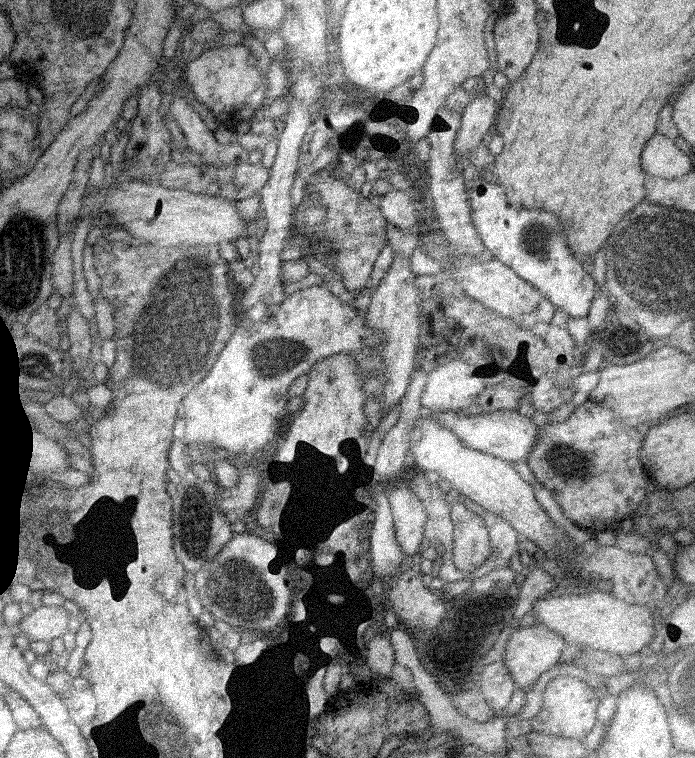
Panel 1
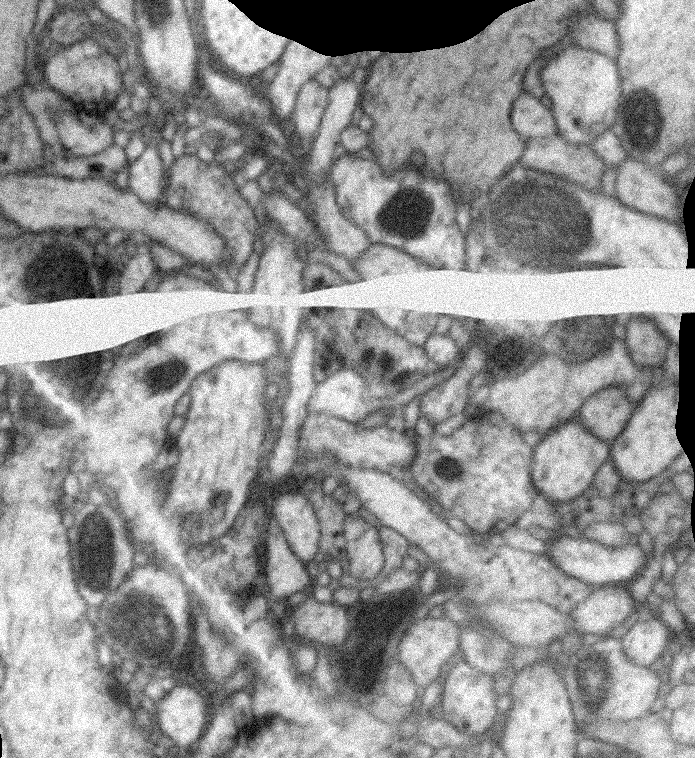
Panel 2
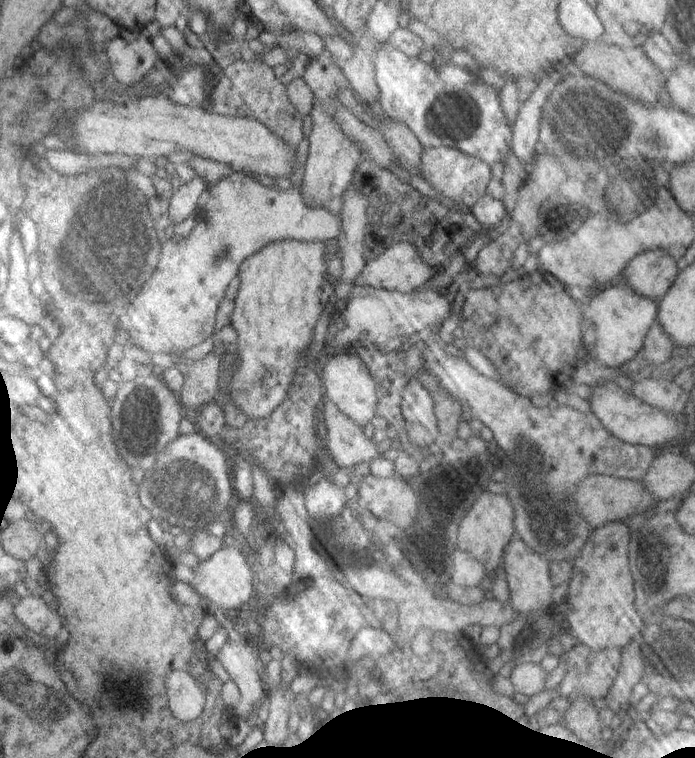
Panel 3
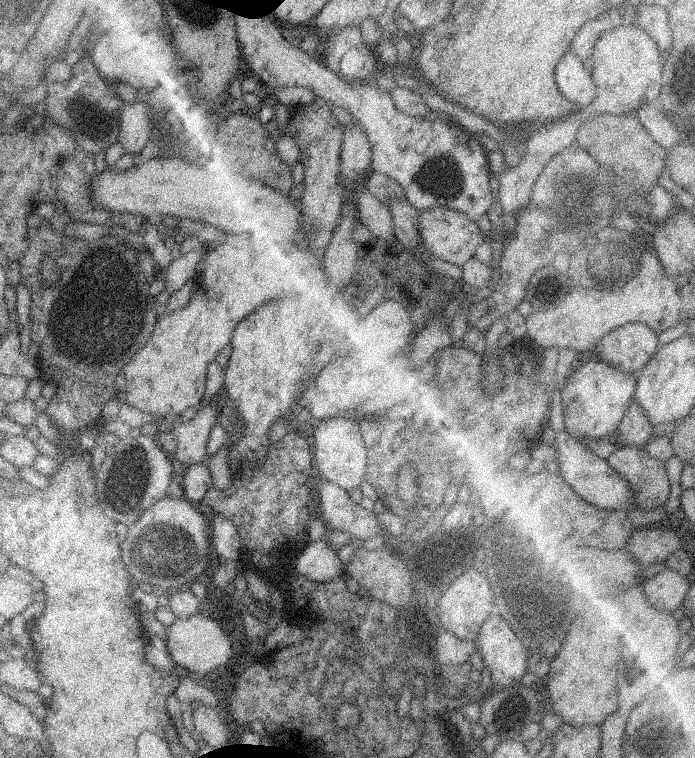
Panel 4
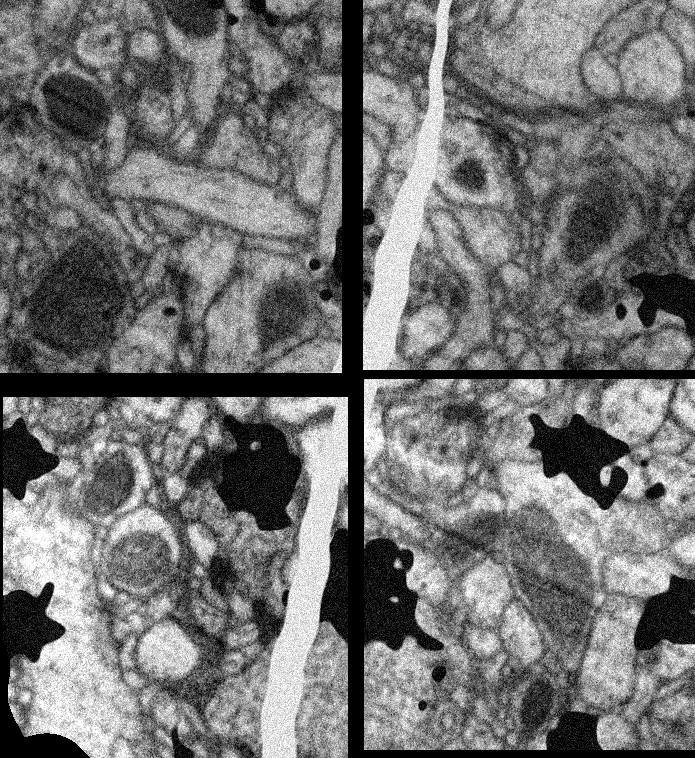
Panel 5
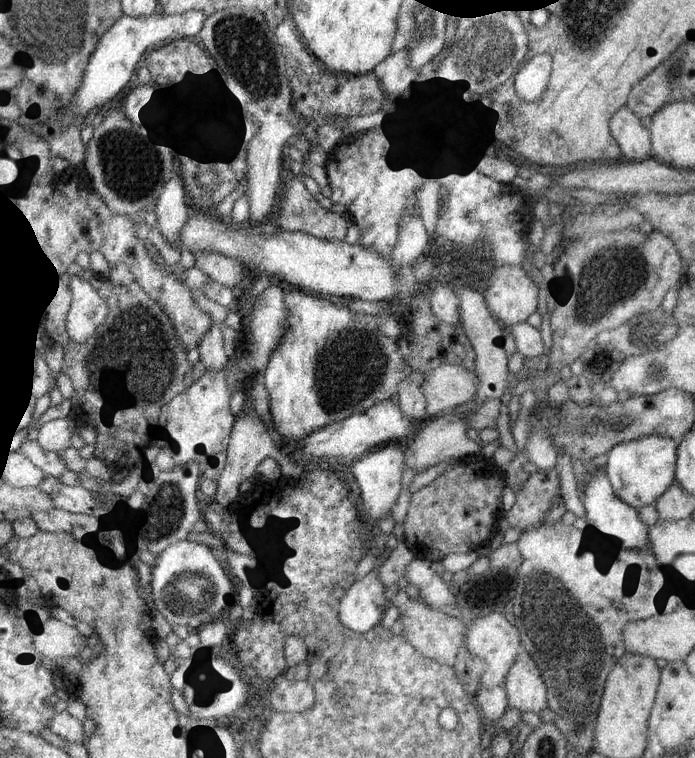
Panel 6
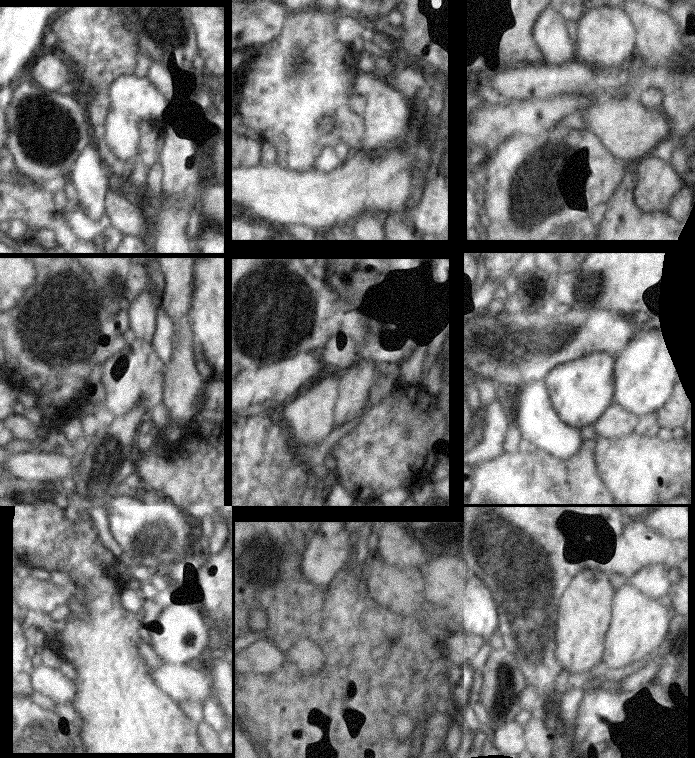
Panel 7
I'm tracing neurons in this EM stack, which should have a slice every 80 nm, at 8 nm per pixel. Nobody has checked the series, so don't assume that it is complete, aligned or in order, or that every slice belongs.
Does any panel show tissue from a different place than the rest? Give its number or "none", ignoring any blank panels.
none

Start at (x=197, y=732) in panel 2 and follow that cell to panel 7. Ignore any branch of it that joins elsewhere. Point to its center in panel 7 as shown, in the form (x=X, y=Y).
(x=180, y=636)

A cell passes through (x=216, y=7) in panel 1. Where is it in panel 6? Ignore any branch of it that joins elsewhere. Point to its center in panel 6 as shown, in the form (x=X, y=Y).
(x=137, y=1)

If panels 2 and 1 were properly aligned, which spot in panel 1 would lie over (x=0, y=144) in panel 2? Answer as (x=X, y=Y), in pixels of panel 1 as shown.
(x=131, y=154)

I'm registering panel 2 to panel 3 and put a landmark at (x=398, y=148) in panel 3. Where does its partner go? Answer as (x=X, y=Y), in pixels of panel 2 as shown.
(x=348, y=251)

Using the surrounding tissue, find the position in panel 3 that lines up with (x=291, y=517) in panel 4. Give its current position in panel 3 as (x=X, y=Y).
(x=302, y=449)

